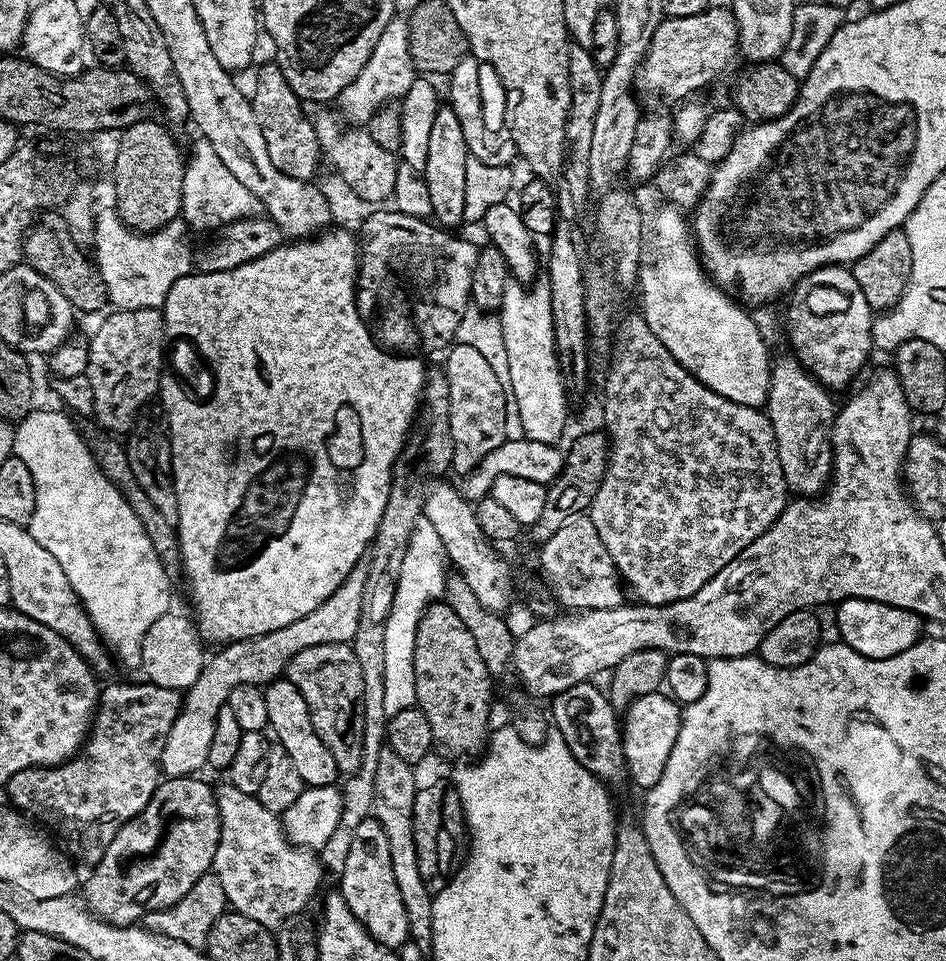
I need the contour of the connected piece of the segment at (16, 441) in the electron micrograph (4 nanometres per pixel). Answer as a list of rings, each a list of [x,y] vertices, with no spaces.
[[[38,408],[29,411],[15,425],[13,438],[13,453],[26,462],[30,478],[34,478],[34,514],[26,525],[28,533],[34,542],[46,546],[46,550],[58,558],[58,566],[62,566],[63,573],[76,592],[77,601],[88,611],[93,626],[111,655],[115,659],[117,656],[126,667],[139,669],[142,638],[146,638],[146,630],[150,630],[150,626],[154,626],[154,622],[158,622],[158,618],[173,607],[174,587],[167,581],[162,563],[142,528],[142,522],[127,505],[123,494],[98,468],[89,441],[80,437],[79,430],[72,425],[73,417],[63,411],[51,412],[48,408]]]

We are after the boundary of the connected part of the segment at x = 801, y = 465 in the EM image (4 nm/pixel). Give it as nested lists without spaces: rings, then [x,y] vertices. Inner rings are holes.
[[[785,354],[771,365],[772,377],[768,387],[766,411],[774,426],[778,462],[789,489],[804,498],[825,491],[832,474],[832,419],[838,408],[832,405],[833,393],[812,377],[796,357]]]

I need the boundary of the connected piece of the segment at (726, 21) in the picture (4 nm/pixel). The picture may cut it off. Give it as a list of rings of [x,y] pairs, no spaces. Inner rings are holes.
[[[712,4],[706,11],[685,18],[664,17],[654,30],[636,80],[644,91],[680,102],[714,81],[729,66],[738,49],[736,19],[725,5]]]

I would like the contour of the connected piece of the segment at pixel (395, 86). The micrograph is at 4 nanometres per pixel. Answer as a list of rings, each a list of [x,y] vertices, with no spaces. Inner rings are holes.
[[[397,14],[392,17],[386,30],[382,30],[374,46],[374,54],[366,58],[366,66],[362,66],[358,78],[354,78],[354,82],[350,82],[350,86],[346,86],[346,90],[342,90],[339,94],[338,112],[343,119],[344,116],[348,119],[345,121],[349,125],[367,125],[369,118],[378,109],[399,101],[400,97],[406,94],[406,90],[410,90],[410,86],[418,78],[418,73],[416,65],[412,63],[409,46],[408,21],[403,15]]]

